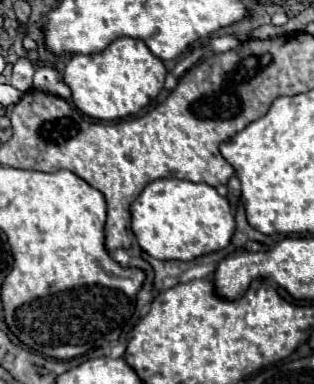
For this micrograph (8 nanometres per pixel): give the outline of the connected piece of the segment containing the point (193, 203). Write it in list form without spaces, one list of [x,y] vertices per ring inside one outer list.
[[[161,178],[145,186],[131,204],[131,230],[143,248],[159,260],[195,260],[199,256],[223,250],[235,234],[235,218],[229,200],[209,184],[189,180]]]

